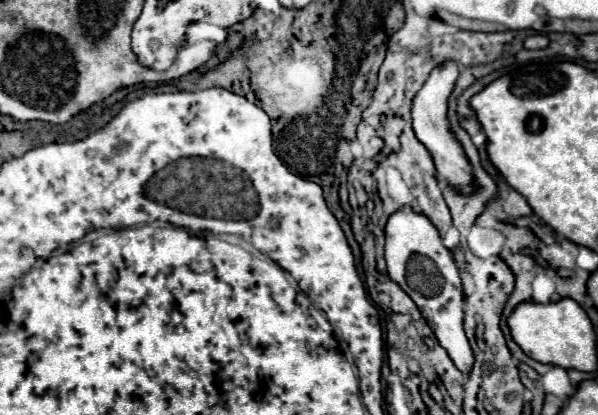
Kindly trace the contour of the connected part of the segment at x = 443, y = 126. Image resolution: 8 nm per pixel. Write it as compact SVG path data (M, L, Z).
M444 62L434 68L426 84L414 96L412 104L412 126L416 138L426 146L434 160L436 180L440 184L454 184L454 188L462 188L462 192L470 192L470 180L474 180L474 172L470 172L470 160L466 160L466 152L462 152L462 144L454 140L454 132L450 132L448 122L448 96L454 90L454 84L460 76L460 70L454 62Z

